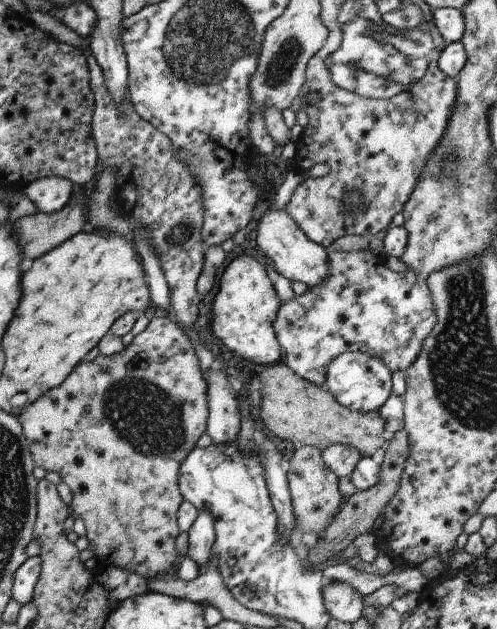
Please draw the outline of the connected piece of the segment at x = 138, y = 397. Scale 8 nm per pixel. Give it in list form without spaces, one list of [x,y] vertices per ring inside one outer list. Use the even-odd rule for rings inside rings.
[[[169,316],[151,319],[145,331],[139,333],[123,351],[119,351],[117,355],[111,355],[111,357],[99,354],[93,361],[81,362],[59,387],[49,389],[44,396],[39,397],[25,410],[22,410],[19,419],[23,423],[29,451],[33,453],[33,461],[36,462],[37,467],[43,468],[47,472],[58,473],[63,479],[62,481],[72,491],[72,501],[69,507],[87,527],[86,537],[89,540],[91,551],[95,553],[94,557],[105,559],[107,563],[119,567],[119,569],[133,571],[147,580],[174,579],[181,563],[177,549],[175,549],[175,542],[180,534],[177,512],[184,501],[178,485],[179,467],[189,456],[189,453],[192,453],[193,449],[197,447],[198,440],[206,432],[208,421],[208,384],[201,375],[197,353],[195,353],[195,349],[193,349],[182,326]]]

